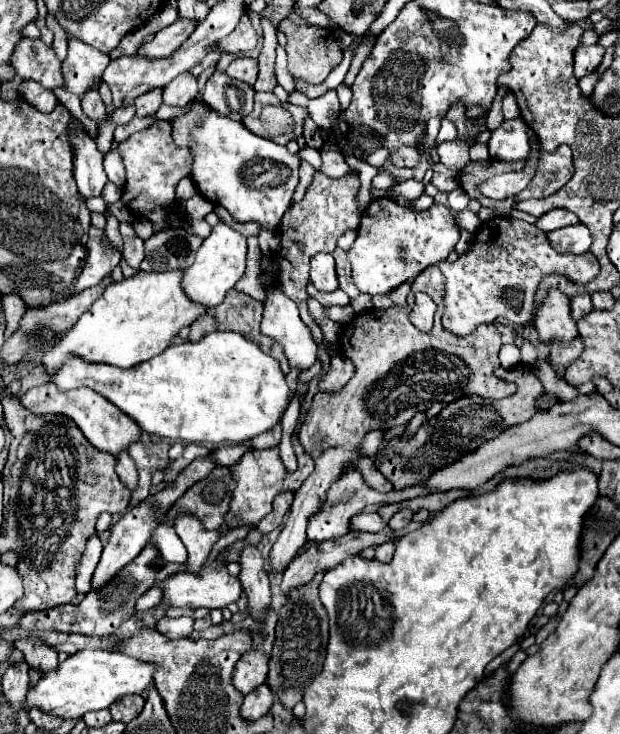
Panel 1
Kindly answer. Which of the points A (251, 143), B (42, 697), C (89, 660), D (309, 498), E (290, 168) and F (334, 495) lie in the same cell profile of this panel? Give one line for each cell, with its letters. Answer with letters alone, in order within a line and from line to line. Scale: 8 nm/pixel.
A E
B C
D
F

